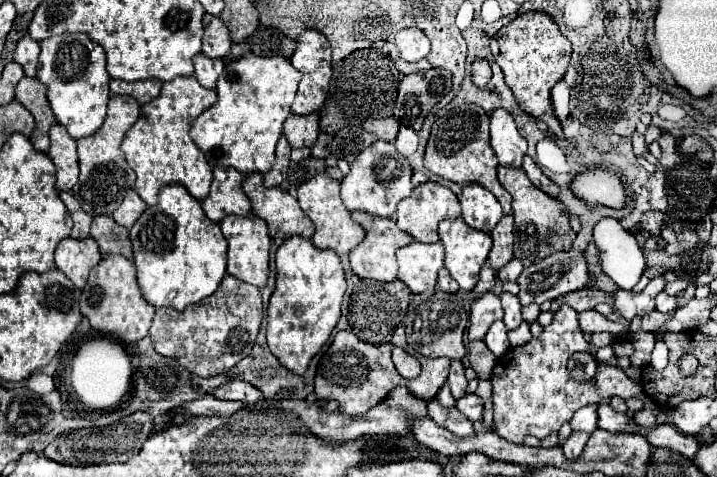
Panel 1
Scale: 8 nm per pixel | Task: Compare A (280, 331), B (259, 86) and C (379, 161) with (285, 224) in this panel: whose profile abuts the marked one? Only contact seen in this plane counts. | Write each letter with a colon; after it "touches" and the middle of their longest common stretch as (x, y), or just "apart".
A: touches (299, 235)
B: touches (254, 172)
C: apart

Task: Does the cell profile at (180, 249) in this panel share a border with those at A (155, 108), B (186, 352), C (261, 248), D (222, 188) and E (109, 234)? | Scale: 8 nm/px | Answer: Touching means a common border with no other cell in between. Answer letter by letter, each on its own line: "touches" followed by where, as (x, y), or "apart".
A: touches (171, 184)
B: touches (195, 302)
C: touches (227, 246)
D: touches (208, 217)
E: touches (131, 244)

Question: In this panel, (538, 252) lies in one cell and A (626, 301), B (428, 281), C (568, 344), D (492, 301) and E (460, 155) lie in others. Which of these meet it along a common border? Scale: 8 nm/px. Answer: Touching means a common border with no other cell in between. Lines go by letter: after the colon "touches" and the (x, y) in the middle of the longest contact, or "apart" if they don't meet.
A: apart
B: apart
C: apart
D: apart
E: touches (505, 189)

